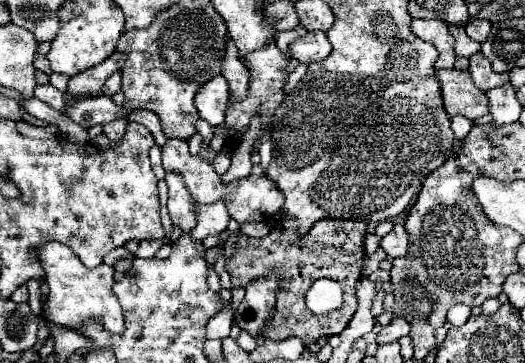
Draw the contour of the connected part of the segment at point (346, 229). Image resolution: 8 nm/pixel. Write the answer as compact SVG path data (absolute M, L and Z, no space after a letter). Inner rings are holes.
M291 218L277 221L271 233L263 239L245 237L241 235L235 243L235 253L231 259L227 259L225 269L231 275L233 287L247 287L251 281L261 279L273 269L277 271L279 279L283 281L277 289L277 305L275 315L267 323L265 339L285 339L285 337L301 337L305 345L317 341L319 337L329 337L335 333L341 333L347 323L351 321L355 309L357 309L357 295L355 295L355 283L361 279L363 269L363 257L365 257L365 223L363 221L345 221L345 219L321 219L317 221L305 237L299 237L297 225ZM321 277L335 279L343 287L343 305L341 309L327 313L327 315L315 315L305 305L305 293L307 289Z

